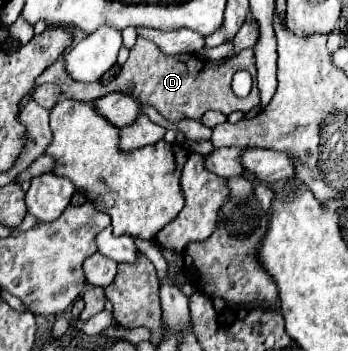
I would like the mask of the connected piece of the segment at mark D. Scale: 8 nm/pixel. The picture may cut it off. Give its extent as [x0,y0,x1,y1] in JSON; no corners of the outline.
[36,37,260,123]

